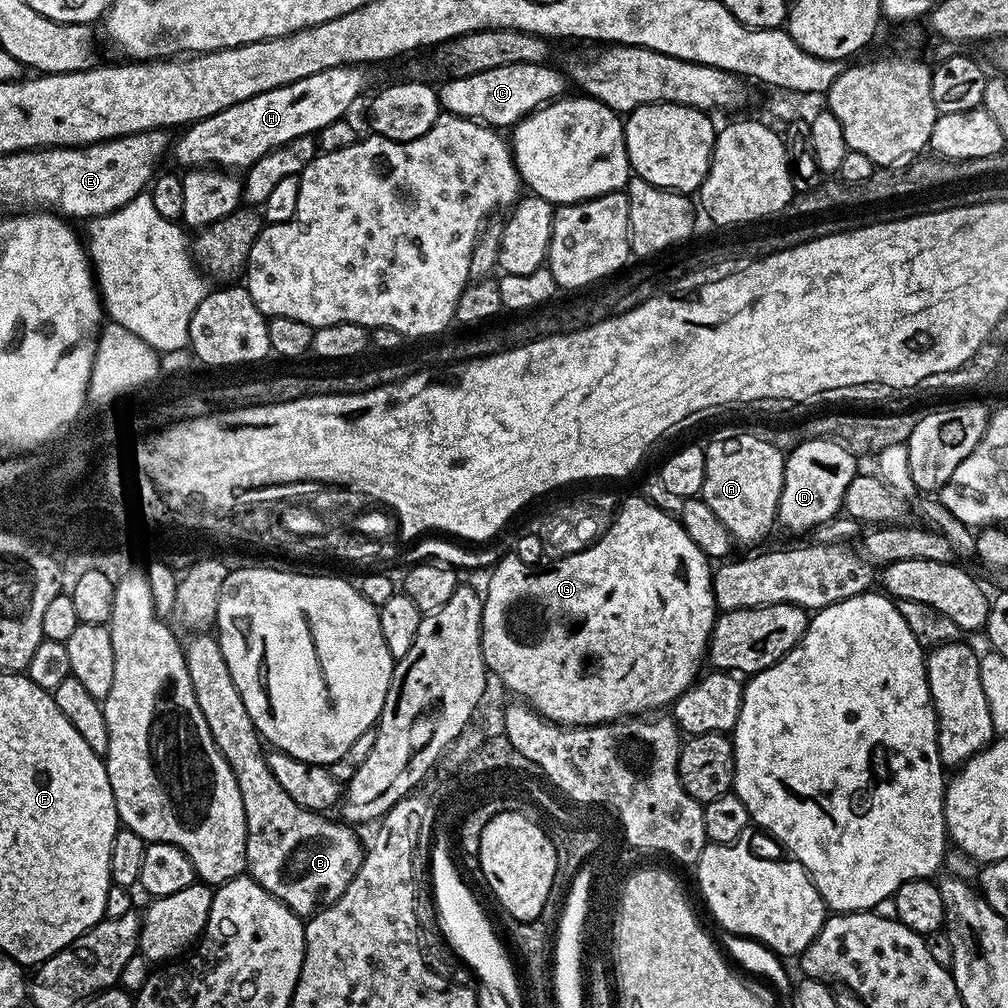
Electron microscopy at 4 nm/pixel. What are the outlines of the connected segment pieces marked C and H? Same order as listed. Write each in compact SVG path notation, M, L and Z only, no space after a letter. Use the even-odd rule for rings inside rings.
M547 63L515 64L498 66L498 70L486 70L482 74L453 75L448 78L452 80L439 85L440 107L444 112L453 112L455 116L465 116L468 120L479 120L481 124L487 124L497 130L511 129L531 112L565 95L565 73L555 72L548 67Z
M349 66L346 68L331 68L330 70L322 70L318 74L310 74L310 78L302 78L298 82L290 82L286 86L281 88L275 88L274 90L266 90L262 94L258 94L254 98L246 98L246 102L238 102L234 106L230 106L226 110L222 110L218 114L213 116L207 116L204 120L197 120L195 124L185 127L183 131L179 133L180 137L175 137L174 140L174 152L176 148L176 160L180 164L188 164L186 166L215 166L221 170L246 170L257 160L262 158L267 152L273 152L278 146L282 146L286 142L290 142L294 138L299 136L312 136L313 134L318 134L326 126L330 126L330 122L335 120L345 119L349 115L348 107L355 102L360 96L360 91L364 88L364 76L359 67Z

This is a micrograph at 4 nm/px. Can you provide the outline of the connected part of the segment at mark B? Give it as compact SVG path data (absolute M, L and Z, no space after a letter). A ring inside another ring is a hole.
M192 634L189 640L184 644L184 661L186 662L186 670L190 674L190 686L194 686L194 698L198 702L198 710L202 710L202 718L206 718L206 726L210 726L210 734L214 738L214 742L218 746L218 750L226 758L226 762L230 766L230 770L234 770L234 778L238 782L238 790L242 794L242 806L246 810L246 858L248 866L247 875L258 882L258 886L262 886L264 890L270 894L274 894L274 898L278 898L282 903L294 913L295 916L301 918L311 918L317 912L321 912L323 908L328 908L334 902L338 902L338 898L342 898L342 894L346 890L346 886L350 886L350 882L354 878L354 874L358 874L358 870L364 861L366 851L365 845L360 845L360 840L356 837L357 829L349 826L347 823L341 822L339 819L327 820L327 815L319 812L311 812L302 806L298 806L298 802L294 802L294 798L290 798L290 794L286 794L286 790L282 790L282 786L278 786L278 778L274 778L274 774L270 774L270 766L268 758L262 745L262 737L256 731L254 722L250 718L250 714L246 714L246 702L242 702L242 694L238 694L238 686L234 686L234 678L230 678L230 666L226 666L226 658L222 658L222 646L219 639L212 634Z

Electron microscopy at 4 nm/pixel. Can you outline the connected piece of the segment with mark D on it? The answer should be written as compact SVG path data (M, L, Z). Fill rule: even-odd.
M817 438L803 442L787 453L784 481L776 518L788 532L808 532L841 515L846 486L858 475L857 457L834 440Z

